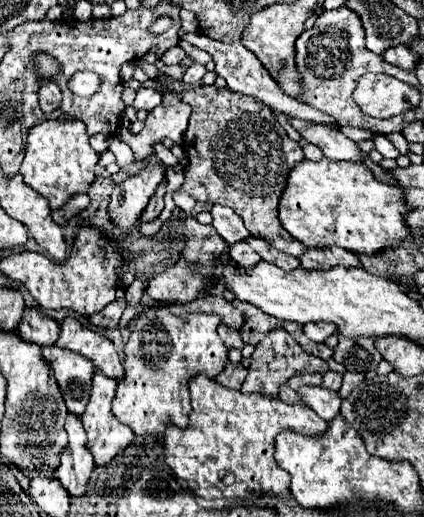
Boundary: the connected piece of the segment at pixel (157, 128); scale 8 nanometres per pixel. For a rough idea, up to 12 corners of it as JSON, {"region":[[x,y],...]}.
{"region":[[163,94],[145,128],[118,137],[137,162],[155,158],[155,144],[183,138],[191,108],[179,96]]}

